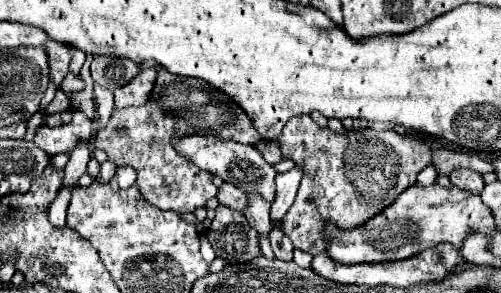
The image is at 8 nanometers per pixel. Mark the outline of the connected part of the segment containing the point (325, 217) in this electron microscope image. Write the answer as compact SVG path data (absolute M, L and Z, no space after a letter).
M309 115L303 116L292 117L276 141L282 159L292 159L296 167L304 165L300 189L294 205L282 219L282 231L290 237L294 249L318 255L328 247L324 235L326 223L342 231L362 227L416 183L416 175L432 163L432 151L422 139L410 135L379 131L377 127L337 134L329 127L318 127Z

